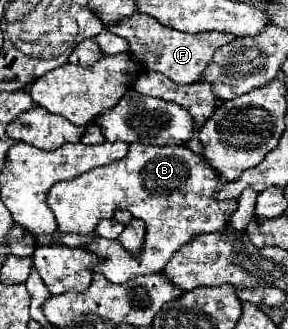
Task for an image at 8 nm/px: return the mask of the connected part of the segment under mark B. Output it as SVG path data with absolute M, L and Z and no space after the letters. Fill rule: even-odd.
M132 143L124 159L54 185L46 203L62 233L92 233L98 221L110 219L116 209L126 209L134 218L146 223L146 237L136 255L122 249L120 241L92 241L90 245L84 245L86 251L102 259L102 263L92 267L94 271L100 271L112 283L124 283L136 275L160 273L180 245L188 243L198 233L214 233L230 221L236 201L214 201L212 195L218 185L220 177L214 169L182 145L152 147Z

